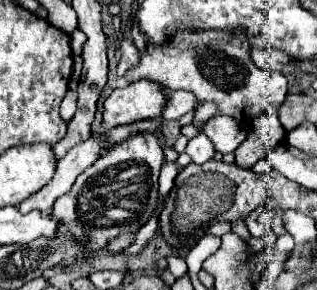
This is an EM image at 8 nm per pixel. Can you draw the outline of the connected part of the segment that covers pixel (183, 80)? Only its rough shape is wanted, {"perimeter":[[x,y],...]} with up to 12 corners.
{"perimeter":[[179,31],[147,45],[125,81],[157,79],[249,121],[287,79],[253,67],[239,31]]}

